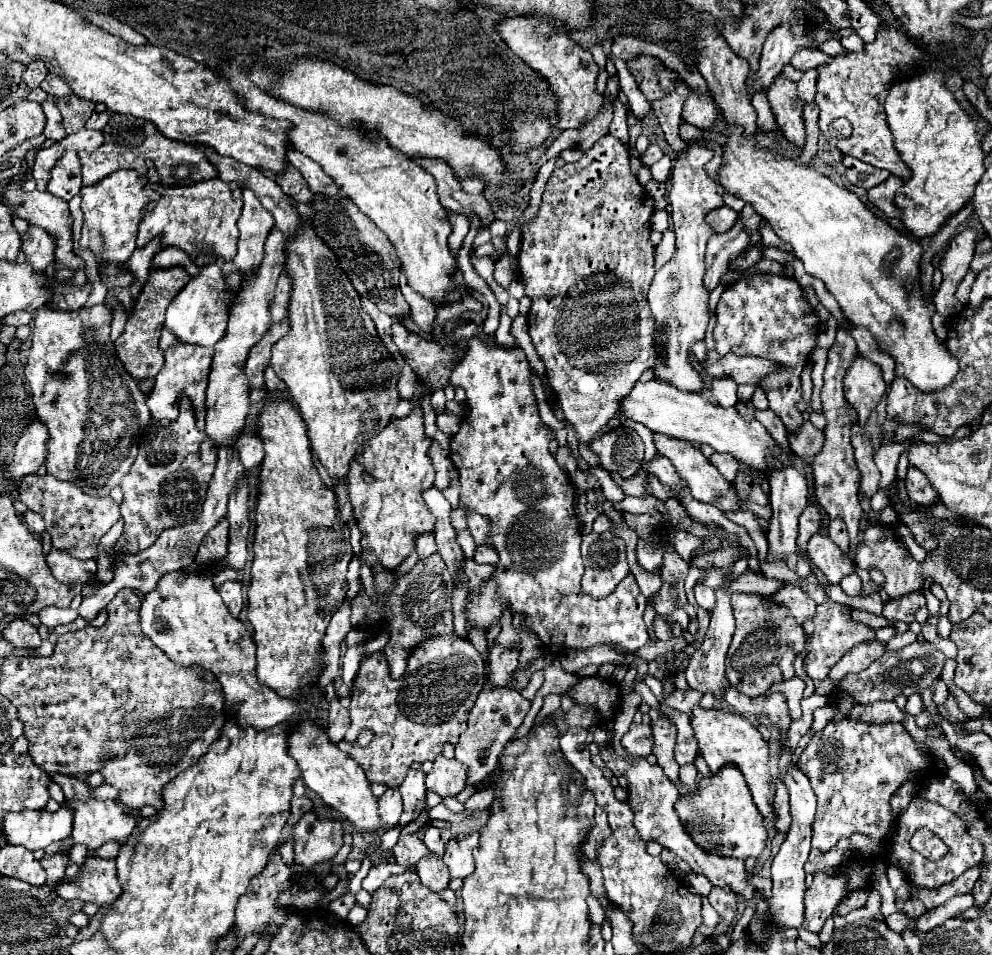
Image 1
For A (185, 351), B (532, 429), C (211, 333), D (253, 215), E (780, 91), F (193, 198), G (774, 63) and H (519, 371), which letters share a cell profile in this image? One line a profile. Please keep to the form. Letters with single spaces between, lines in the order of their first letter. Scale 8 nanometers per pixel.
A
B H
C
D
E
F
G

